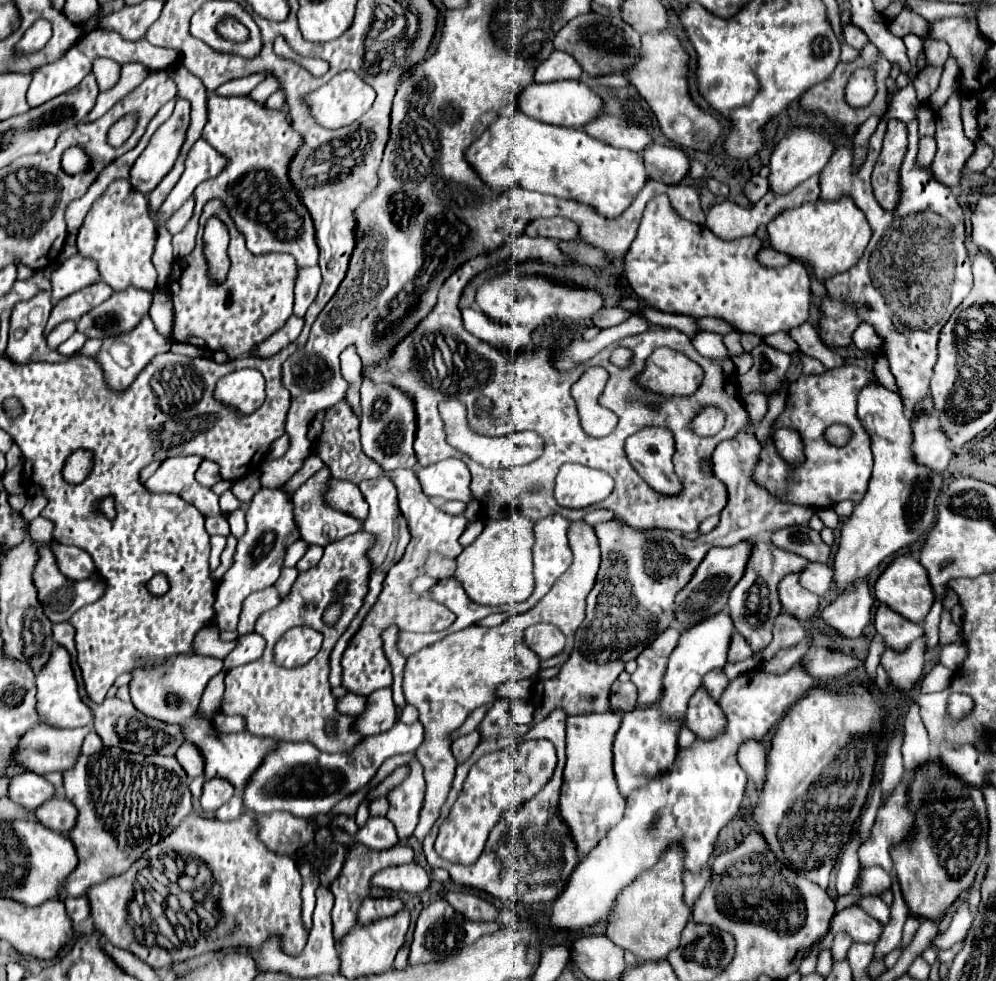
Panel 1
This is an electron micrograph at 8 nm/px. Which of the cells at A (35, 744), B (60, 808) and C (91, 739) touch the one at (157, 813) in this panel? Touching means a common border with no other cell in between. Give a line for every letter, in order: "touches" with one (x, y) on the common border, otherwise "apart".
A: touches (75, 764)
B: touches (76, 813)
C: touches (92, 753)

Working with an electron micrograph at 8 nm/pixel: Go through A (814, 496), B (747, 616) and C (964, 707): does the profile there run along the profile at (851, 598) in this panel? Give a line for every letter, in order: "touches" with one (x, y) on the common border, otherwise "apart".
A: apart
B: apart
C: apart

